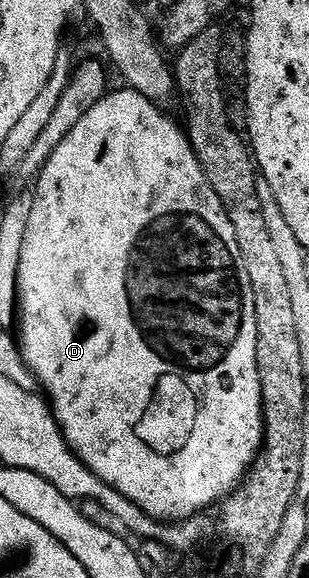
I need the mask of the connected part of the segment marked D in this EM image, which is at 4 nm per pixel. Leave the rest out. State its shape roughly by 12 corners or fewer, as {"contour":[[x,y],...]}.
{"contour":[[107,92],[32,189],[16,344],[157,521],[262,449],[256,303],[181,124]]}

